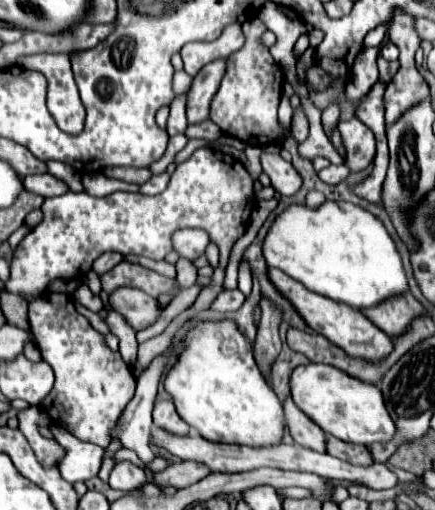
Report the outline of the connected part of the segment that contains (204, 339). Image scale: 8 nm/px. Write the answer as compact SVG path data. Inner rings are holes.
M196 322L194 330L188 334L188 346L180 354L178 362L164 376L164 388L174 398L180 418L194 426L198 434L210 442L226 442L240 446L276 446L282 442L286 432L286 418L282 402L276 392L268 386L266 378L256 366L252 346L234 322Z

